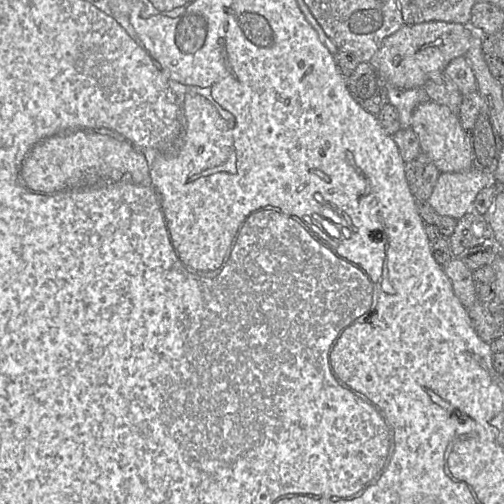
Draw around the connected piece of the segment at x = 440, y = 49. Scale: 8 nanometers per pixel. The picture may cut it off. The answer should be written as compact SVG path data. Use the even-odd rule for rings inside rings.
M429 21L414 25L403 24L395 33L387 36L369 63L381 79L399 89L423 88L433 76L442 73L448 63L464 56L469 49L474 31L470 25Z

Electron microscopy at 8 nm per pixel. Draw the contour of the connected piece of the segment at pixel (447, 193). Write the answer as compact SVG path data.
M475 169L440 173L428 203L439 216L458 220L473 210L477 194L490 185L494 185L494 174Z

